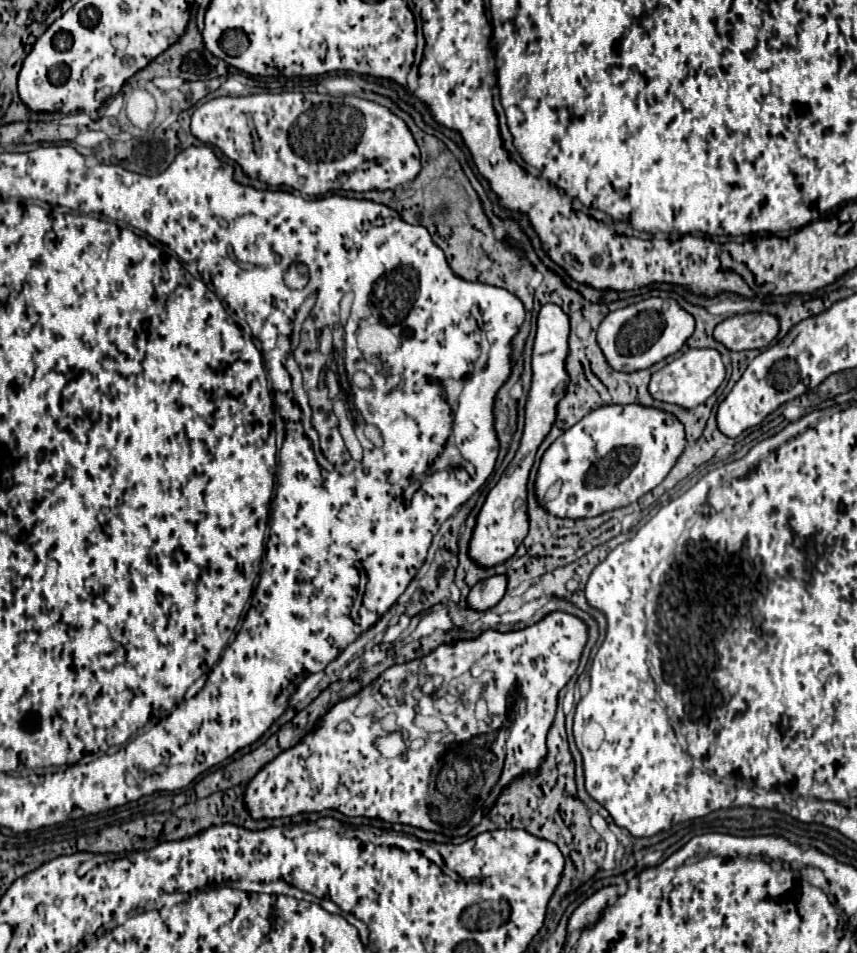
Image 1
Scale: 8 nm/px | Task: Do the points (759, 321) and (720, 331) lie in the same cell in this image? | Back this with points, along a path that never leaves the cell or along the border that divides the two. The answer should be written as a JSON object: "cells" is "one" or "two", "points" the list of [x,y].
{"cells":"one","points":[[729,331]]}

